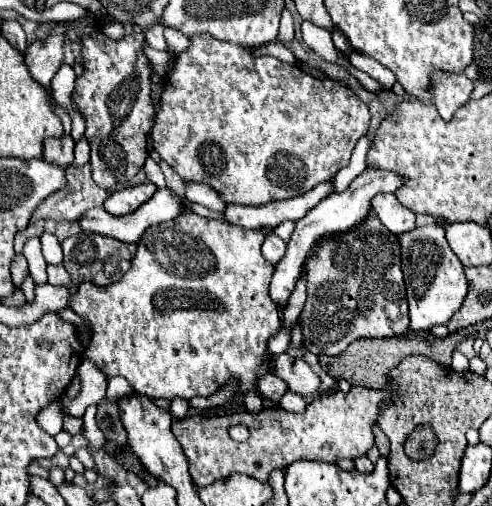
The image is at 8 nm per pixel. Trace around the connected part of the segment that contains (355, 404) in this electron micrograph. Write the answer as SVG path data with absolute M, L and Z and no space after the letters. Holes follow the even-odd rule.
M351 386L349 392L329 392L325 396L317 396L311 404L307 404L305 412L285 412L281 408L275 410L261 410L257 416L249 414L249 412L237 412L237 414L225 414L225 416L213 416L213 418L187 418L181 422L173 422L173 434L177 438L177 442L181 444L187 462L189 462L189 474L193 478L193 482L203 488L209 486L217 480L223 480L235 472L239 474L247 474L247 476L255 476L257 480L265 482L269 472L275 468L285 468L297 460L321 460L321 462L329 462L335 464L337 460L349 458L361 458L367 456L369 450L375 446L375 434L373 428L377 426L379 414L381 410L389 404L395 402L397 390L391 386L389 390L369 390L363 386ZM233 424L243 424L249 430L249 440L247 442L235 442L229 436L229 426Z

